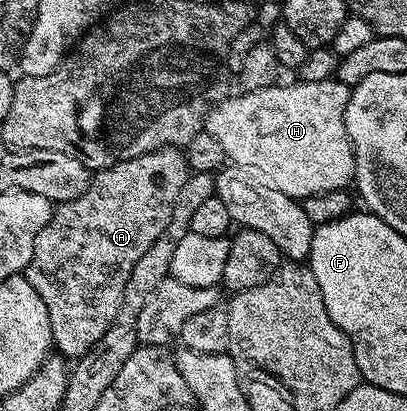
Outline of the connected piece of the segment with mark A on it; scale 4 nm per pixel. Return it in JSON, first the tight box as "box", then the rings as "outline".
{"box":[25,149,189,361],"outline":[[[164,149],[162,151],[150,151],[136,159],[125,159],[121,163],[114,163],[112,167],[102,168],[102,170],[92,178],[91,186],[87,188],[87,192],[85,192],[80,199],[68,199],[66,203],[58,204],[58,206],[54,208],[51,218],[47,220],[45,229],[41,229],[41,233],[37,233],[31,260],[29,261],[25,274],[29,285],[33,285],[33,289],[37,289],[37,294],[41,296],[41,301],[45,301],[45,309],[49,309],[49,322],[52,326],[52,341],[54,343],[53,347],[60,356],[66,357],[71,361],[77,361],[86,351],[93,349],[93,345],[97,345],[97,341],[101,341],[101,337],[105,337],[109,325],[113,325],[113,321],[117,317],[117,313],[123,304],[123,286],[129,281],[129,277],[133,273],[133,267],[137,265],[137,261],[141,261],[141,257],[145,257],[147,250],[149,250],[158,239],[167,234],[167,226],[169,225],[171,214],[175,208],[175,202],[188,178],[189,168],[182,150]]]}

